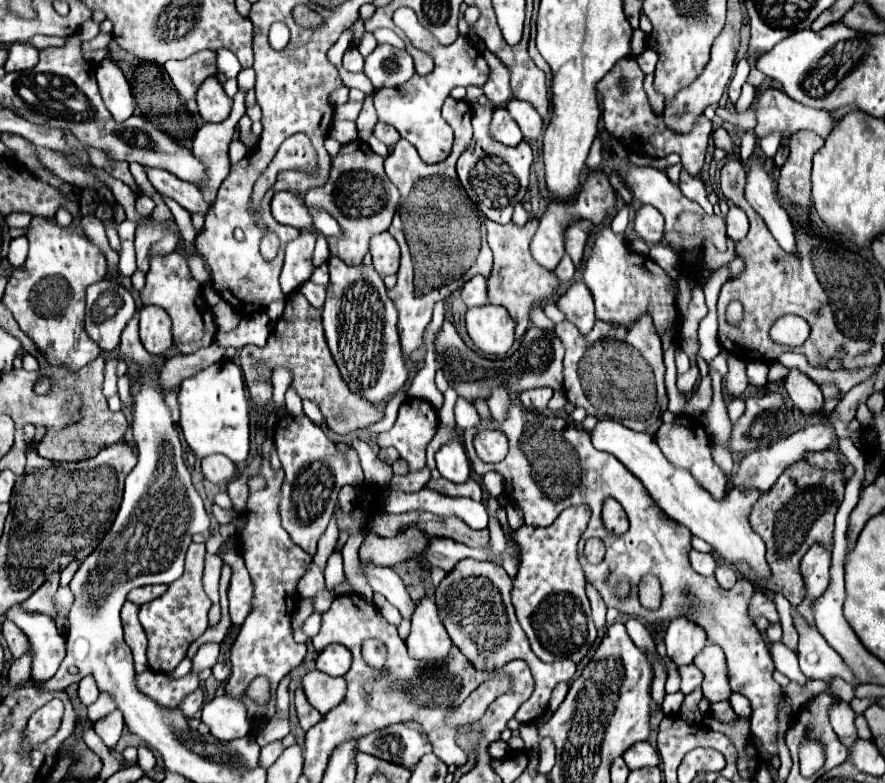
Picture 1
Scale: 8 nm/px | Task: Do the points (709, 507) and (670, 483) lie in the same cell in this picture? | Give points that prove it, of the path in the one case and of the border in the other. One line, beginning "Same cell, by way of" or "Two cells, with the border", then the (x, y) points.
Same cell, by way of (668, 486)

